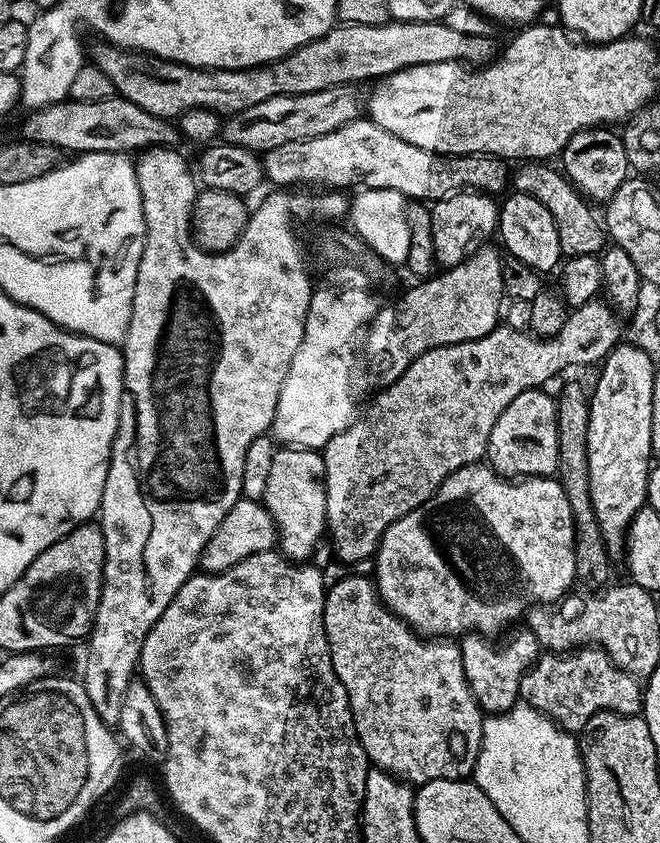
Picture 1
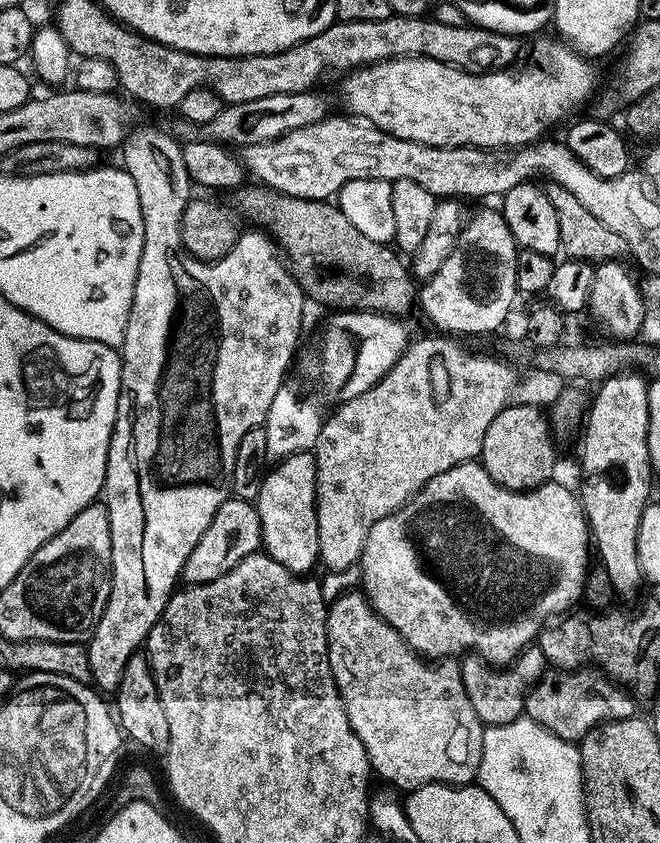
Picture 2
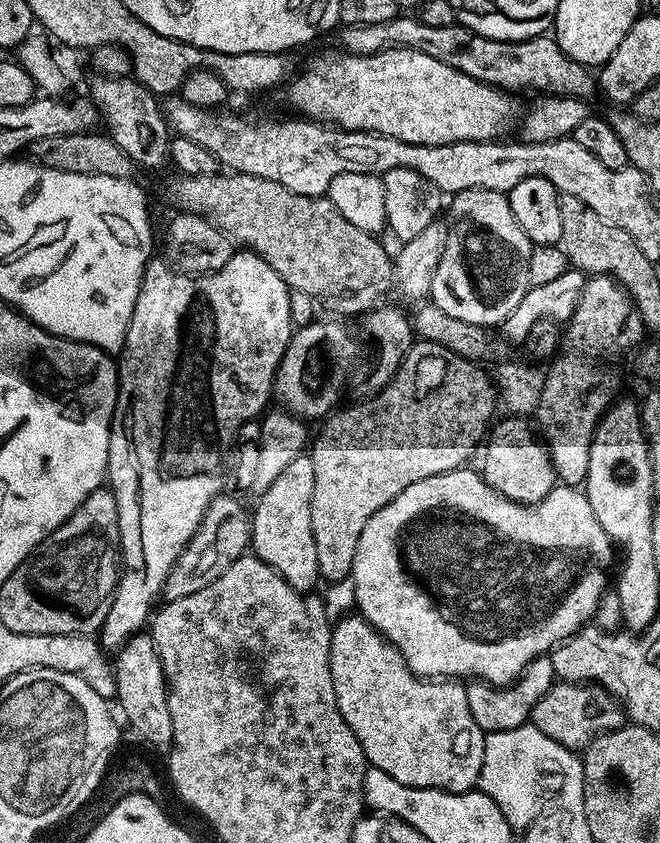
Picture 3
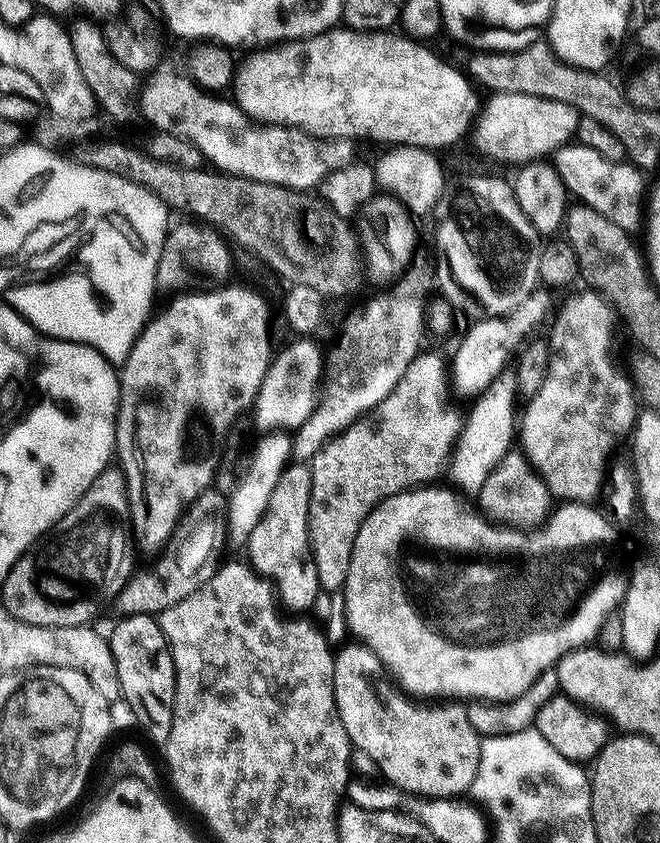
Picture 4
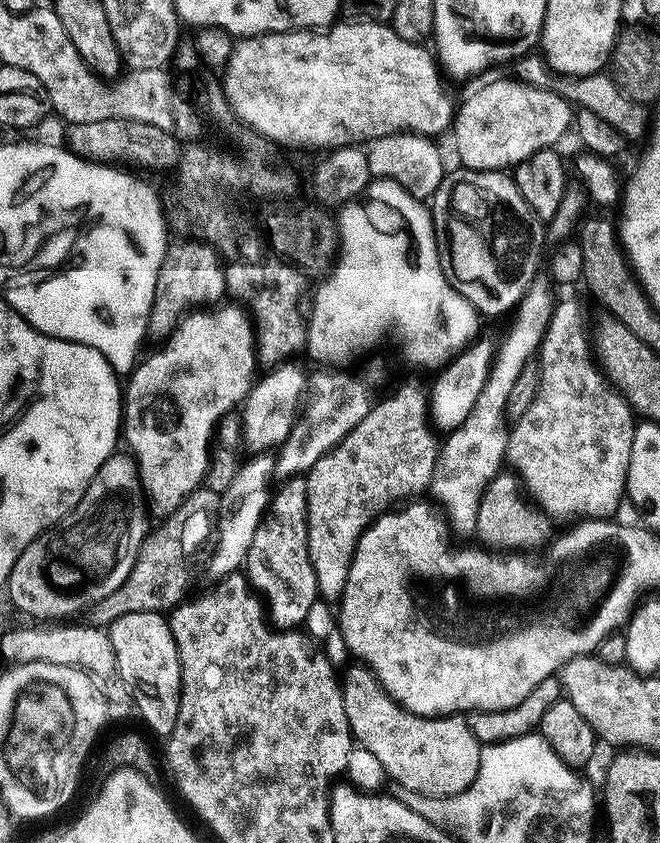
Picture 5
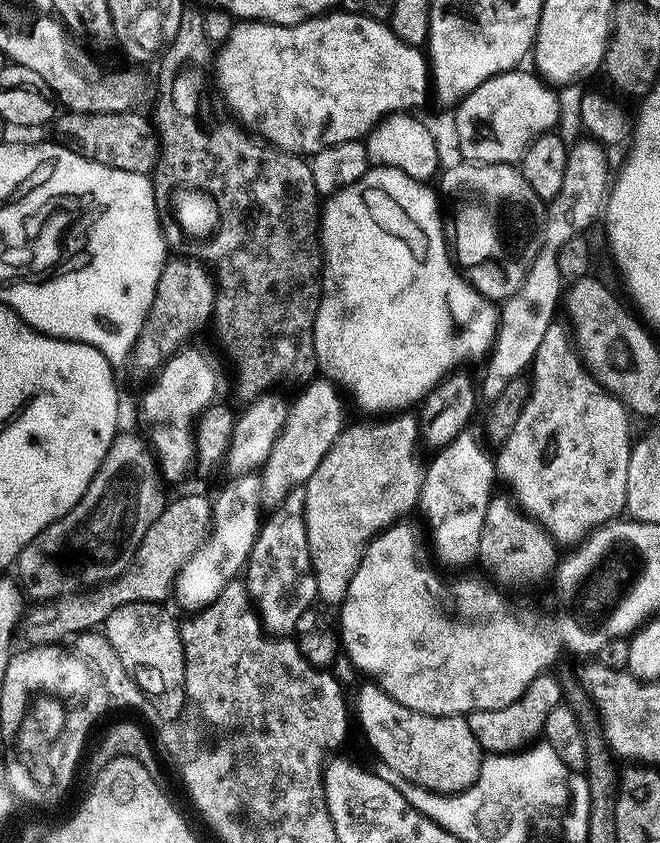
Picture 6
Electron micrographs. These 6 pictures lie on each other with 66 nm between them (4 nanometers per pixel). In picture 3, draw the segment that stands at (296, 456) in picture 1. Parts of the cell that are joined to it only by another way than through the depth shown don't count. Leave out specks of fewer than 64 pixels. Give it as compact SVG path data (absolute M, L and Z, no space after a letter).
M301 454L298 458L294 458L294 462L290 462L290 466L286 466L286 470L282 470L282 474L278 474L278 478L274 478L274 482L270 482L270 486L264 492L259 493L260 501L253 507L250 512L252 521L252 543L251 551L262 562L266 562L277 572L282 578L286 578L286 582L290 582L290 586L294 586L294 590L305 594L311 593L315 584L320 580L320 571L318 570L318 550L314 547L314 526L310 526L310 498L314 495L314 462L311 455Z

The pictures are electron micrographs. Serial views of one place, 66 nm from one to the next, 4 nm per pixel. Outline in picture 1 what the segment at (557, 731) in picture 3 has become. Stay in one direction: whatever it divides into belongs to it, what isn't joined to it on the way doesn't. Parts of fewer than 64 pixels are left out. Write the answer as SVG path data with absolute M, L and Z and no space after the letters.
M589 646L571 652L545 651L522 678L520 699L548 716L559 728L583 733L586 722L599 712L635 716L644 707L644 689L637 677L619 668L600 648Z

